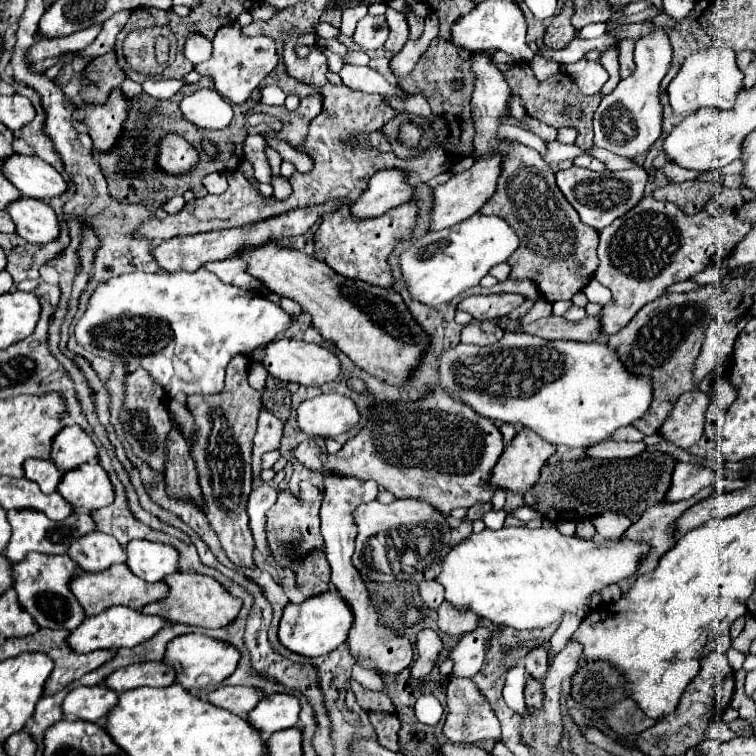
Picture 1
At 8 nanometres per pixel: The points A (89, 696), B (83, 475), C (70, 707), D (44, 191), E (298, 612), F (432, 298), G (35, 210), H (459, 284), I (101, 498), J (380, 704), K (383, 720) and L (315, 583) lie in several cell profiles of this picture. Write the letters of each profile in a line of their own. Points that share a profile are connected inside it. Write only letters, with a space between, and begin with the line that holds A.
A C
B I
D
E
F H
G
J
K
L

